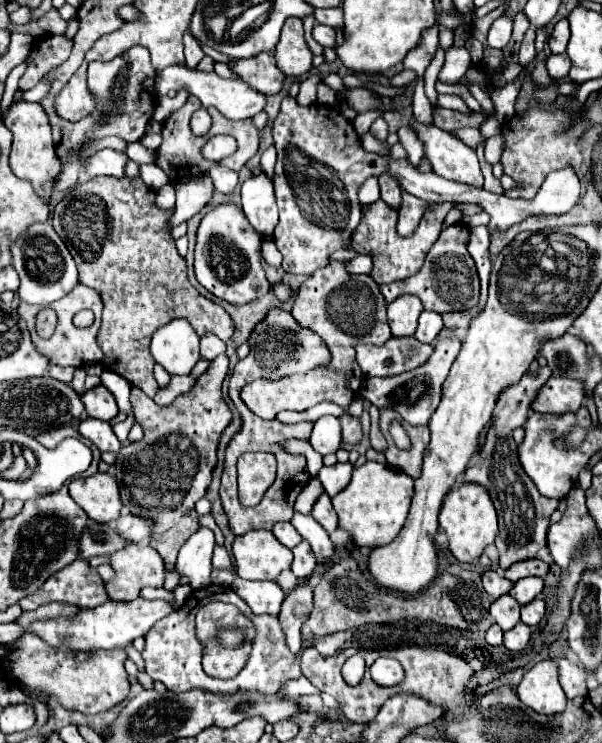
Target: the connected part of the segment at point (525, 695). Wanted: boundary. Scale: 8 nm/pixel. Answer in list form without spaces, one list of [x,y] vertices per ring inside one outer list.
[[[543,660],[535,664],[523,676],[517,696],[537,714],[561,714],[565,710],[567,698],[557,680],[555,660]]]

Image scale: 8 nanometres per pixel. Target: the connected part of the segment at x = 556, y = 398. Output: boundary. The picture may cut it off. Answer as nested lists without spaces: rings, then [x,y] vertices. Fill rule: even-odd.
[[[551,376],[541,392],[537,392],[537,398],[533,402],[535,412],[551,412],[551,414],[565,414],[573,412],[583,404],[585,392],[583,384],[579,380],[563,378],[563,376]]]

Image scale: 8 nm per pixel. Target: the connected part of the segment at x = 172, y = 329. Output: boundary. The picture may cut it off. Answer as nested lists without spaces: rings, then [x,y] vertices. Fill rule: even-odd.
[[[171,320],[151,338],[151,356],[171,376],[191,374],[201,358],[199,336],[187,320]]]

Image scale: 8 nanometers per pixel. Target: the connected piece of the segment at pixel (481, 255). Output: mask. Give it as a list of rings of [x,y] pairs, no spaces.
[[[475,226],[469,228],[469,242],[467,250],[471,258],[475,260],[479,280],[481,280],[481,300],[479,308],[485,306],[487,302],[487,284],[489,284],[489,274],[491,274],[491,258],[489,258],[489,230],[487,226]]]

